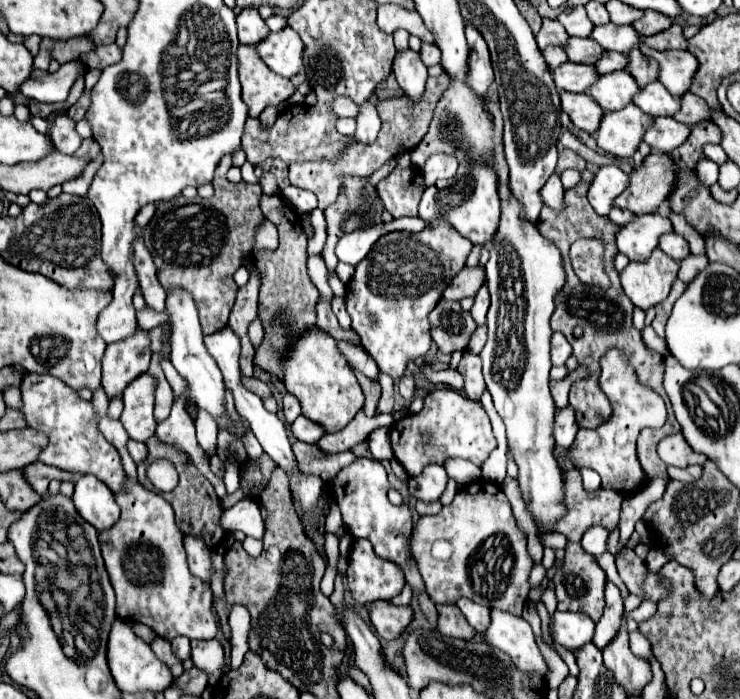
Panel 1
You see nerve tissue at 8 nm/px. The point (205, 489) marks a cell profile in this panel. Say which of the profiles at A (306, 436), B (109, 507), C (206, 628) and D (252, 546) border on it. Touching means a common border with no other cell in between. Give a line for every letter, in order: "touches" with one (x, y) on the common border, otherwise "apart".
A: apart
B: apart
C: touches (167, 503)
D: apart

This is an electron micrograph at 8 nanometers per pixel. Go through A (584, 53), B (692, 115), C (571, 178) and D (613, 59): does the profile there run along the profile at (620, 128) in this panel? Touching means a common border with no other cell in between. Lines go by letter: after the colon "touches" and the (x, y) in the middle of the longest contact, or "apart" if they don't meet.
A: apart
B: apart
C: apart
D: apart

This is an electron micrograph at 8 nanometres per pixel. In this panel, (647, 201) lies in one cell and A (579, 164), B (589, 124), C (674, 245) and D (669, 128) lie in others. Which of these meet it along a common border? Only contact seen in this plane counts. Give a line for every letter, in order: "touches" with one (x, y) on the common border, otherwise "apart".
A: apart
B: apart
C: apart
D: touches (662, 152)

